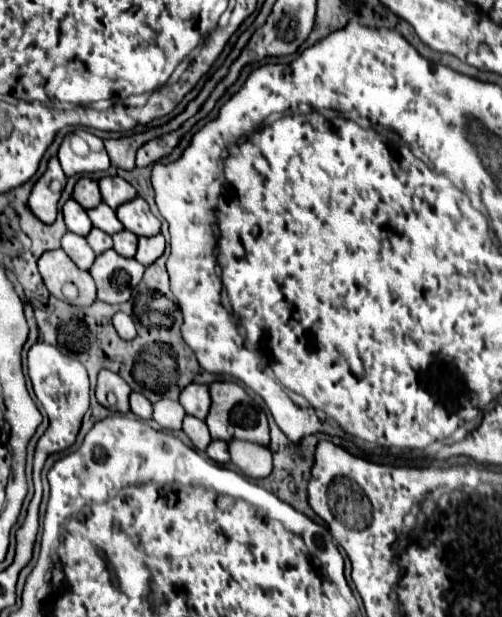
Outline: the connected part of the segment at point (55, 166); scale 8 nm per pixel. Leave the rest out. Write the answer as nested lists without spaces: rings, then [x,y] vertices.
[[[58,158],[48,160],[48,170],[44,176],[34,184],[30,194],[30,210],[36,214],[38,220],[44,224],[52,224],[58,214],[58,200],[62,194],[62,188],[66,186],[66,176],[60,168]]]

